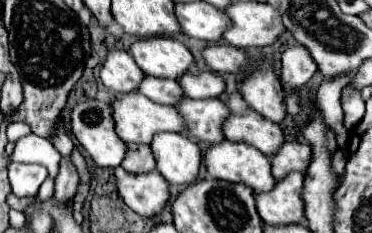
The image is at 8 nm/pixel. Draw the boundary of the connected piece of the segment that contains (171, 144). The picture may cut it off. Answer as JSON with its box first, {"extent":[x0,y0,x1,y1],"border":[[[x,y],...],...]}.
{"extent":[151,132,201,184],"border":[[[159,132],[151,140],[159,174],[169,184],[191,184],[199,174],[201,152],[195,142],[177,132]]]}

